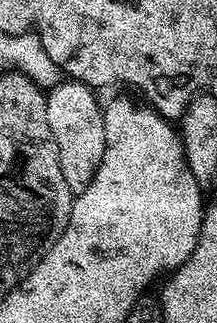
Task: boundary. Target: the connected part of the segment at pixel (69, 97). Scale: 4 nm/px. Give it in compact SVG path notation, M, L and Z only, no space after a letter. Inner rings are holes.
M61 81L46 92L47 120L57 141L61 177L65 177L65 185L69 185L72 193L84 191L90 185L101 165L101 157L105 157L104 108L101 103L99 107L95 95L92 88L78 81Z

